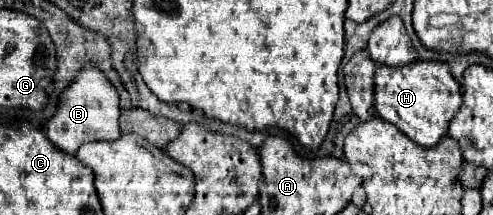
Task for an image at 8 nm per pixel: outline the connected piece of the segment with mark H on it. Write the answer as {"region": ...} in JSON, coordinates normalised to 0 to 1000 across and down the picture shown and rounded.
{"region":[[[844,284],[828,312],[771,312],[759,330],[759,516],[799,572],[856,684],[880,684],[909,619],[909,572],[933,507],[933,386],[897,284]]]}

